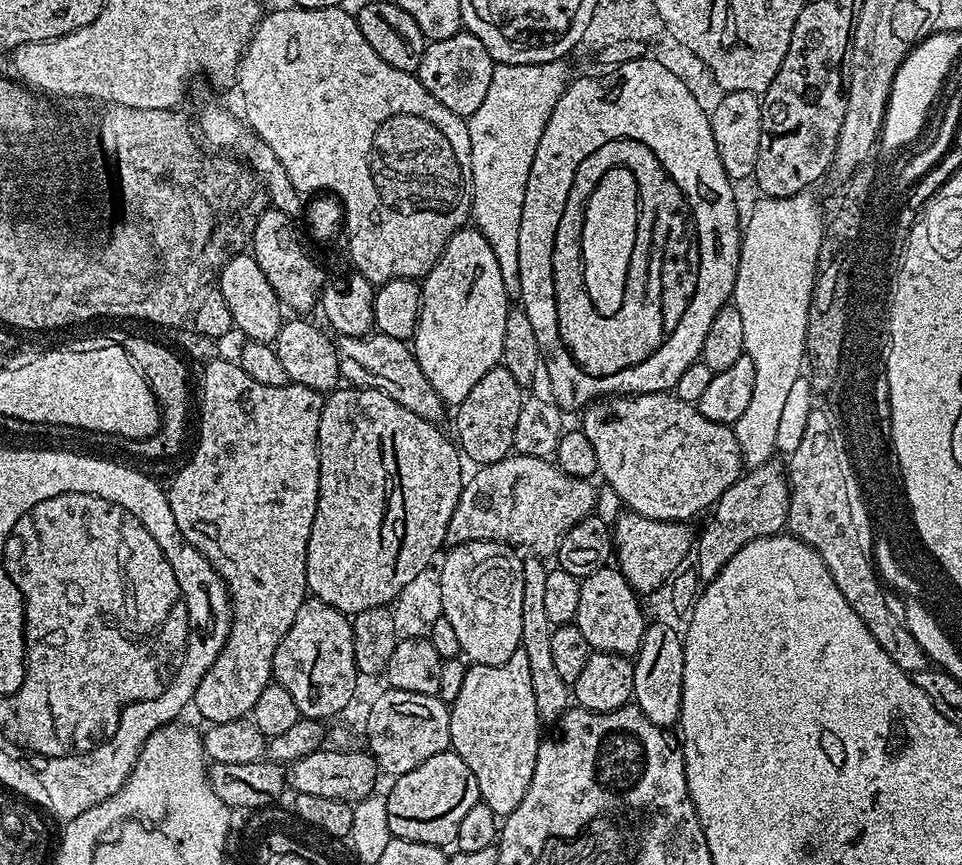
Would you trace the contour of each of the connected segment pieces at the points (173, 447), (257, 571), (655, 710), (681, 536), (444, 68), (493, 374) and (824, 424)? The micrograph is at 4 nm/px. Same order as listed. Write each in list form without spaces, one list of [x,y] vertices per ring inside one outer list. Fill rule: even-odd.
[[[128,336],[122,340],[122,347],[134,362],[134,366],[144,375],[150,390],[156,395],[156,404],[160,407],[160,428],[155,436],[135,441],[134,448],[140,456],[148,460],[168,460],[184,448],[184,439],[188,436],[188,368],[185,357],[179,351],[167,348],[148,336]]]
[[[217,358],[210,360],[203,365],[204,377],[200,380],[200,441],[196,444],[196,453],[192,456],[192,461],[177,474],[172,480],[172,485],[167,485],[168,505],[174,514],[174,522],[178,526],[178,530],[182,534],[182,538],[190,546],[194,546],[194,550],[198,550],[210,562],[210,566],[214,566],[214,570],[222,578],[222,582],[228,588],[228,599],[232,601],[232,625],[228,631],[226,642],[222,646],[222,650],[218,654],[218,658],[214,658],[214,666],[210,666],[210,670],[206,670],[206,674],[202,678],[202,682],[198,682],[198,690],[194,697],[194,708],[200,711],[200,716],[204,720],[208,720],[209,725],[221,724],[222,722],[234,722],[235,720],[243,720],[251,713],[254,702],[258,702],[258,694],[262,694],[262,690],[266,690],[268,684],[273,683],[272,675],[272,659],[274,658],[274,650],[278,650],[278,642],[282,642],[282,638],[286,638],[286,630],[290,630],[290,626],[294,626],[294,618],[298,614],[298,610],[304,605],[306,597],[309,595],[308,579],[306,578],[306,554],[308,553],[308,543],[310,542],[310,530],[314,522],[314,514],[318,510],[318,486],[320,485],[320,447],[318,446],[318,422],[322,418],[322,406],[324,405],[324,396],[315,392],[310,386],[302,386],[301,384],[287,383],[282,386],[262,386],[262,382],[254,382],[254,378],[250,378],[250,374],[246,374],[240,369],[239,363],[232,364],[225,358]]]
[[[652,622],[645,627],[640,649],[634,657],[634,690],[632,700],[637,708],[659,728],[671,729],[682,710],[682,662],[684,642],[670,627]]]
[[[629,510],[621,511],[612,528],[614,564],[638,594],[652,592],[669,583],[670,577],[685,563],[694,548],[692,524],[682,520],[651,520]]]
[[[461,30],[450,38],[433,40],[425,47],[418,75],[425,90],[438,98],[446,110],[467,118],[482,106],[482,98],[486,98],[486,89],[490,86],[488,59],[486,46],[482,46],[475,34]]]
[[[503,366],[486,370],[482,379],[478,381],[474,390],[462,398],[462,402],[455,405],[456,432],[455,439],[465,457],[473,460],[473,465],[489,464],[506,458],[513,451],[514,426],[518,423],[518,413],[526,399],[526,392],[514,380],[510,371]]]
[[[817,416],[811,420],[802,437],[802,442],[799,443],[798,450],[794,450],[787,457],[786,471],[788,485],[791,488],[787,531],[807,542],[820,555],[822,562],[826,562],[838,590],[842,590],[842,598],[850,602],[854,614],[858,614],[858,618],[866,622],[866,630],[870,630],[870,634],[878,638],[878,646],[882,646],[882,650],[886,650],[886,654],[894,658],[896,665],[909,674],[925,672],[930,667],[929,658],[926,652],[918,646],[917,639],[910,634],[904,609],[905,601],[881,579],[881,573],[874,559],[873,520],[870,509],[860,504],[855,480],[852,480],[847,456],[844,455],[844,448],[841,447],[841,439],[838,438],[838,433],[832,432],[832,429],[828,427],[828,421],[824,419],[824,416]]]

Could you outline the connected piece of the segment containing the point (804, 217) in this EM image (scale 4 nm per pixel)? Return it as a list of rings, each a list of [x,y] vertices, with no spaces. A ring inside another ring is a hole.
[[[811,191],[799,192],[797,196],[787,196],[786,198],[760,198],[760,201],[752,208],[752,213],[747,213],[746,223],[742,228],[740,237],[740,265],[736,271],[736,285],[732,291],[732,300],[735,303],[738,314],[742,314],[742,338],[744,339],[744,355],[749,356],[754,362],[754,394],[750,397],[750,403],[746,406],[745,412],[742,413],[742,418],[738,418],[734,425],[736,437],[738,438],[738,446],[740,453],[744,459],[745,469],[752,469],[762,466],[768,460],[773,459],[777,455],[776,441],[778,435],[778,422],[781,421],[781,413],[786,403],[786,397],[789,396],[789,391],[793,387],[796,377],[797,365],[800,360],[800,347],[805,345],[805,330],[806,330],[806,305],[812,299],[812,291],[817,280],[817,264],[819,262],[820,250],[820,222],[817,220],[816,207],[814,207],[814,198]]]

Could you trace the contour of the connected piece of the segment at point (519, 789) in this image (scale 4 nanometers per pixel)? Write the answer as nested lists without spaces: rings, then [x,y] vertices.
[[[524,651],[510,654],[510,658],[498,666],[472,664],[468,668],[466,678],[462,678],[462,690],[458,690],[458,698],[450,705],[450,748],[466,766],[470,766],[470,774],[474,774],[474,782],[478,782],[480,800],[490,806],[498,818],[509,816],[530,788],[542,739],[540,727],[538,706],[534,706],[534,686],[530,686],[530,662]]]

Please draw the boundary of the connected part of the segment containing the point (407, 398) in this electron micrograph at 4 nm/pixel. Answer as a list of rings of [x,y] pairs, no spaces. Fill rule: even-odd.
[[[379,334],[366,336],[341,336],[335,341],[336,357],[341,377],[349,385],[358,388],[369,388],[386,394],[386,398],[394,398],[398,406],[406,406],[418,418],[439,421],[439,416],[446,411],[444,400],[430,386],[426,374],[422,374],[422,366],[418,366],[416,355],[405,341]]]

